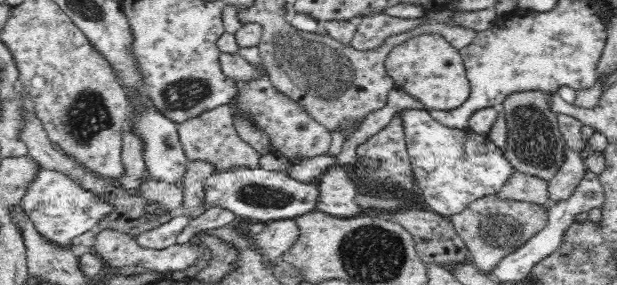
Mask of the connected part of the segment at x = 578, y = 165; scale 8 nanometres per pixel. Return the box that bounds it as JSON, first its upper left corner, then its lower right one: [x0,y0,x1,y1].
[548,149,589,204]

